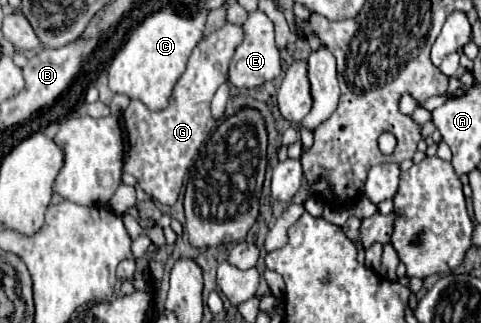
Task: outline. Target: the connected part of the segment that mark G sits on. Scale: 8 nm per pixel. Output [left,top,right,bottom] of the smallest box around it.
[123,24,243,206]

